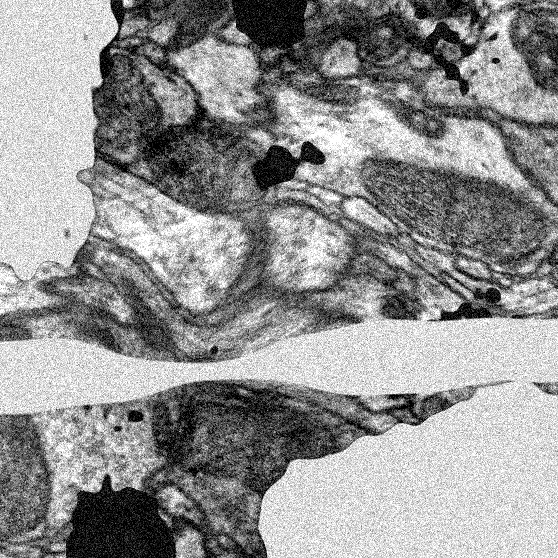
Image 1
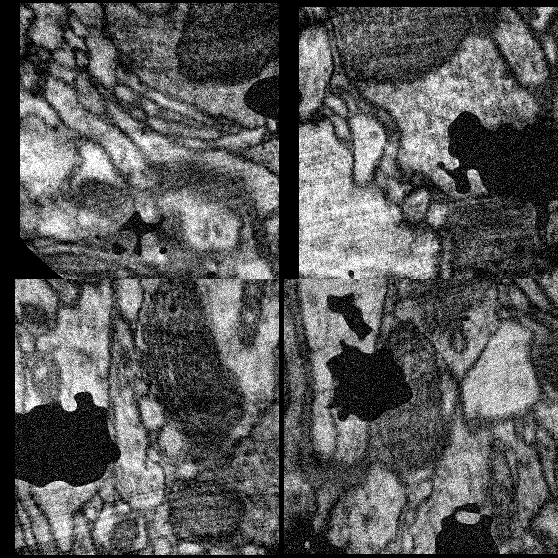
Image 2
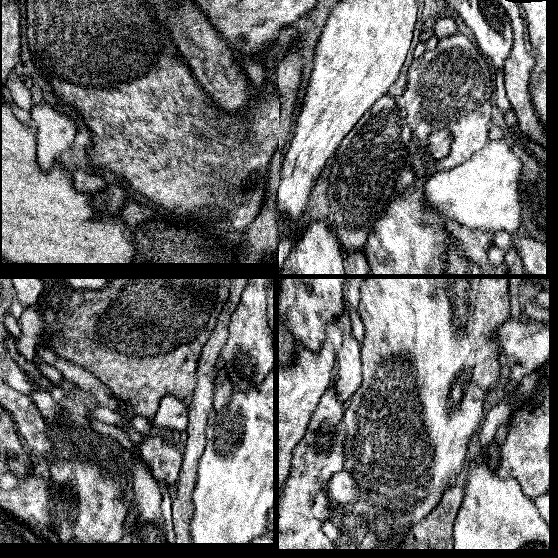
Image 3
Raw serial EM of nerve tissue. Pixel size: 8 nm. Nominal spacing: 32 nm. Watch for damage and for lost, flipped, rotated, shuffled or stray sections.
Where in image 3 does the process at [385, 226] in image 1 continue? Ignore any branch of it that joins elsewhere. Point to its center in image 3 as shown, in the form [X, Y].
[350, 377]

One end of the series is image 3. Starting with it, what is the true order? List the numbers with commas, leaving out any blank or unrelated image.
3, 2, 1

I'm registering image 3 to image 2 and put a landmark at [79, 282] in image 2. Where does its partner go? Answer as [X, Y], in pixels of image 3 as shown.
[300, 349]

